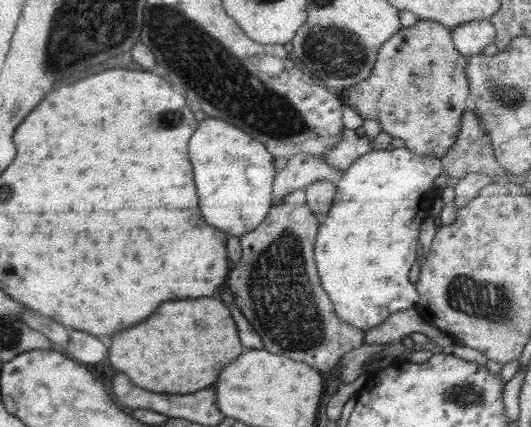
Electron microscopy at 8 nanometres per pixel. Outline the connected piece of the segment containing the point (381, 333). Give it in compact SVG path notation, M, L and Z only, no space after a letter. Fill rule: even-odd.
M415 307L391 313L381 324L365 331L364 343L384 345L388 342L399 342L412 332L421 332L441 347L452 344L453 338L440 328L427 322Z

